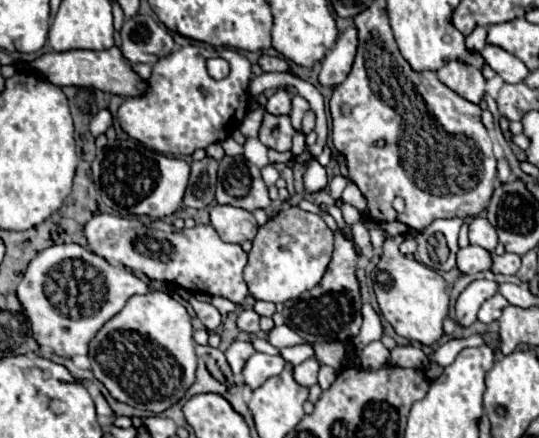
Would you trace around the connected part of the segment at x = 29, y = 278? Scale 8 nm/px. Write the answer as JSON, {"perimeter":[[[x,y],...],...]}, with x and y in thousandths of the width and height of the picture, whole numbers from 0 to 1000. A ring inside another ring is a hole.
{"perimeter":[[[96,559],[71,578],[33,651],[33,683],[48,705],[63,774],[111,815],[163,806],[163,783],[245,674],[271,674],[278,655],[241,614],[212,605],[152,559]]]}

